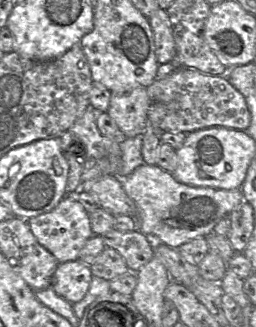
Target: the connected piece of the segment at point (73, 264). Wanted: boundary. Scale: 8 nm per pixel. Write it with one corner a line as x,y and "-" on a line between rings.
79,260
59,263
52,288
58,296
74,304
86,296
92,278
90,266

